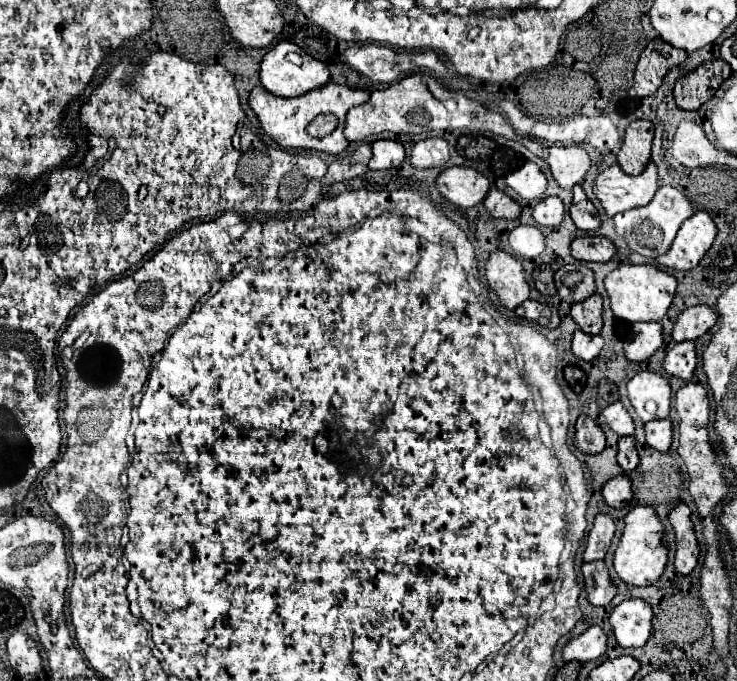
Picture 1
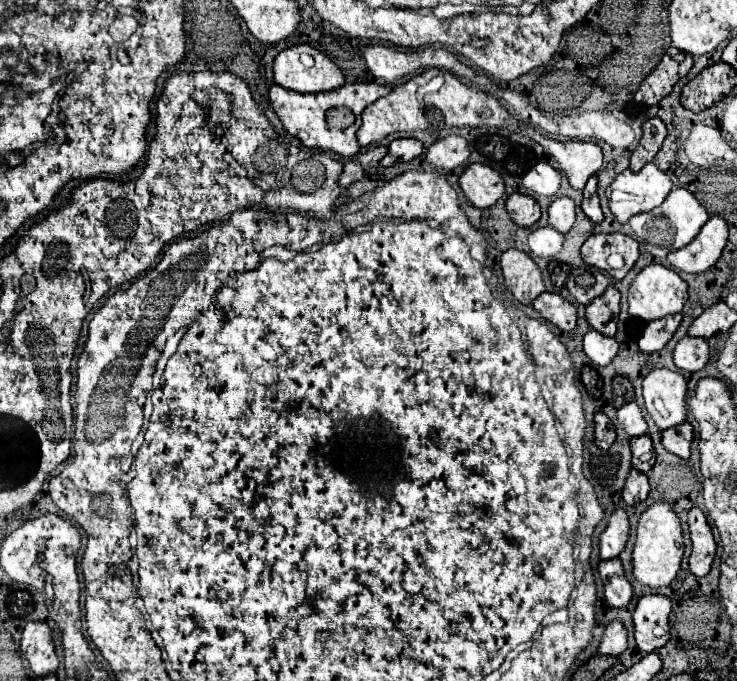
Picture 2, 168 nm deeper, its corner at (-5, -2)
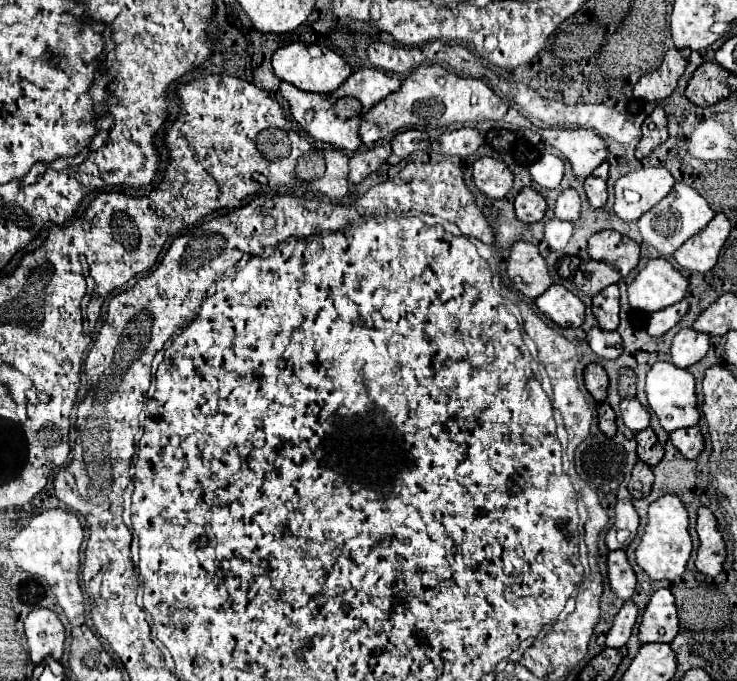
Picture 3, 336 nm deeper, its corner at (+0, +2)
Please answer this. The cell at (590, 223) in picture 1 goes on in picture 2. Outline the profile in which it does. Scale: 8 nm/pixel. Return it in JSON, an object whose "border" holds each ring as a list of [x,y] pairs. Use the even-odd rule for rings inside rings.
{"border":[[[592,176],[584,188],[582,210],[594,224],[600,224],[604,220],[602,210],[600,210],[600,202],[598,202],[598,194],[596,194],[596,176]]]}

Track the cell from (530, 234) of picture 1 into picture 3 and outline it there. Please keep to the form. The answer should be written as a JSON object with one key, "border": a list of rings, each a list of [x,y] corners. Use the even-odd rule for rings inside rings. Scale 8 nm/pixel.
{"border":[[[549,220],[545,224],[545,238],[543,242],[551,248],[551,250],[561,250],[567,246],[567,242],[571,240],[573,236],[573,222],[567,222],[567,220]]]}

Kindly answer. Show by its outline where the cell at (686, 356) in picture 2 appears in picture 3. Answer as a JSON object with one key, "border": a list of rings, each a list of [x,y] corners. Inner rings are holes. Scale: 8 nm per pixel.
{"border":[[[681,328],[671,346],[671,356],[673,362],[679,368],[689,368],[691,364],[699,362],[709,350],[709,334],[697,332],[693,328]]]}

